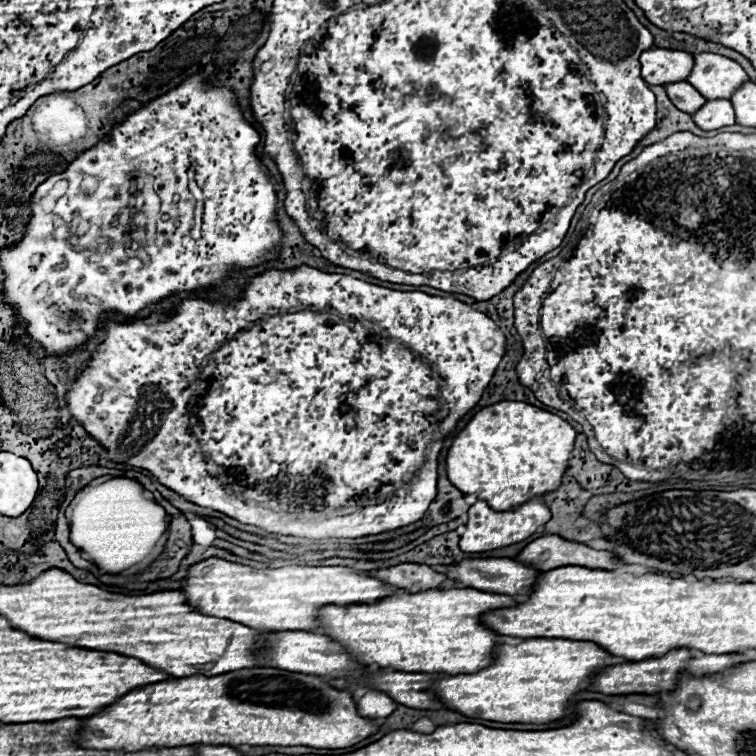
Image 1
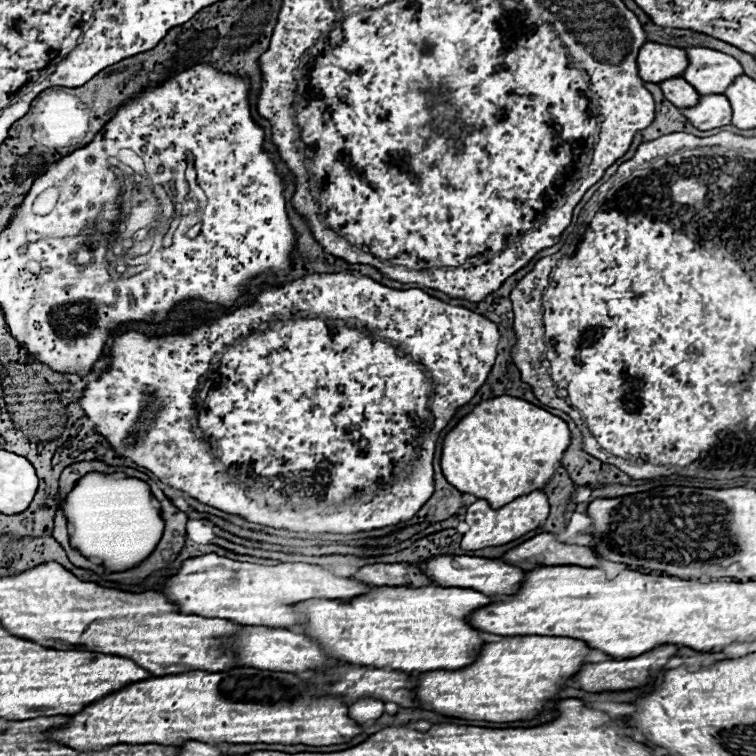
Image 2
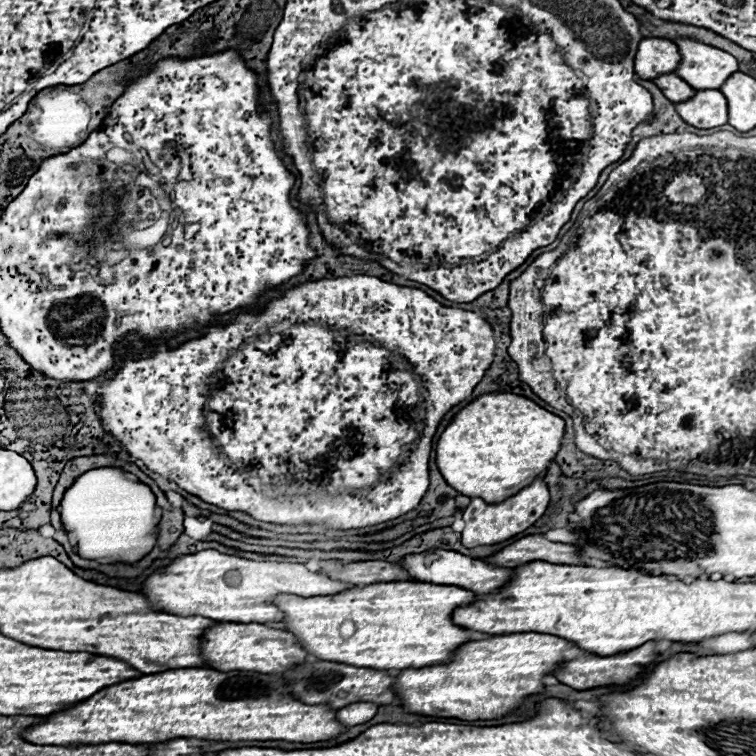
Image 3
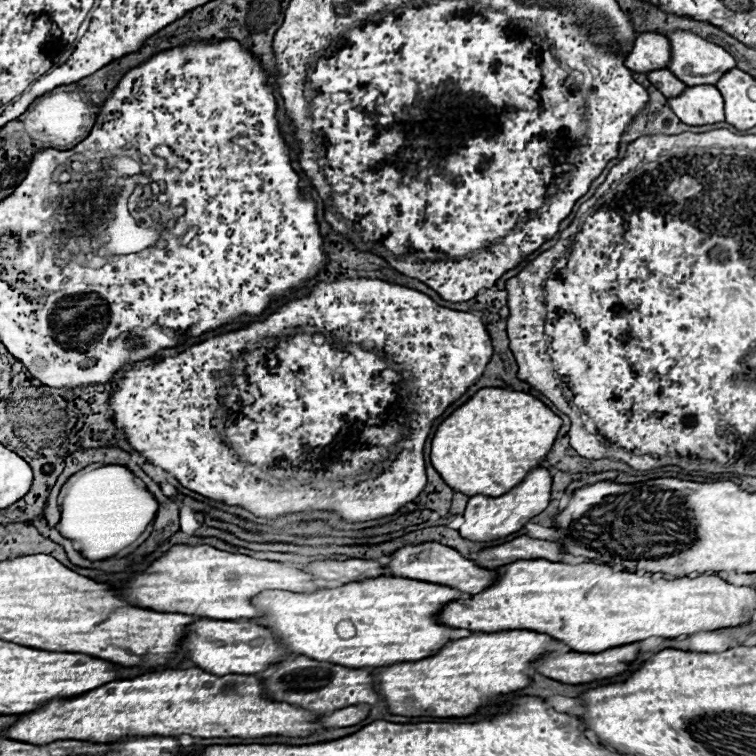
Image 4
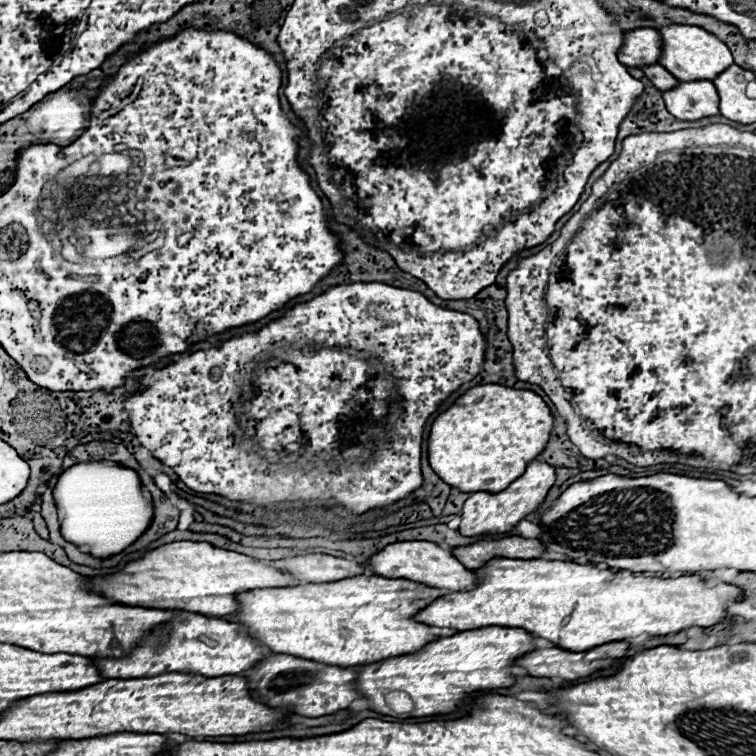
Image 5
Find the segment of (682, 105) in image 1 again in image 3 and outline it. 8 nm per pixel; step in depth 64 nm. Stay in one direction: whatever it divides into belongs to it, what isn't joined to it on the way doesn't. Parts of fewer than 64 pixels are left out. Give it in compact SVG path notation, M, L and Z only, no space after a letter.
M664 74L664 76L656 76L652 80L662 92L664 96L668 96L668 100L672 102L680 102L680 100L688 100L688 96L692 96L692 88L690 84L686 84L684 80L680 80L676 74Z

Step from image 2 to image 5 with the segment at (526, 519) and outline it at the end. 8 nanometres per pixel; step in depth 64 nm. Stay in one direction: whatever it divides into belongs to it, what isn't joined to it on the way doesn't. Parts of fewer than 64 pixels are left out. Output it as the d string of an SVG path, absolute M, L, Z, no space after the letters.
M532 460L526 466L526 472L516 478L506 490L502 492L474 492L470 498L464 502L462 508L462 524L460 532L464 536L488 536L488 534L504 534L516 526L518 520L522 520L526 514L534 512L542 500L546 498L548 490L554 484L554 466L542 462L542 460Z

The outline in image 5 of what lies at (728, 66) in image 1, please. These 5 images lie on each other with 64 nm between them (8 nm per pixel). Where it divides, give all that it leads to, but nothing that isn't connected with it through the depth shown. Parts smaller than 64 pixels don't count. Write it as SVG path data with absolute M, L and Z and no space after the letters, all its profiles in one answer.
M668 24L656 30L662 38L660 64L678 80L714 80L724 68L728 68L734 62L728 46L704 28L690 24Z

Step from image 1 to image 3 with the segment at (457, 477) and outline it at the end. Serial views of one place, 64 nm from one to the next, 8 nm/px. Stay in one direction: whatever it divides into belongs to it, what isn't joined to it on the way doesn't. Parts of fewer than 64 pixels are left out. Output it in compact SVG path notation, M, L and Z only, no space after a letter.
M488 392L478 396L466 408L462 408L452 422L444 428L436 442L436 466L442 472L444 480L460 494L470 498L484 498L488 502L498 502L508 496L514 496L520 488L526 486L534 476L542 476L556 456L556 448L560 448L560 440L564 436L564 420L534 400L508 392Z

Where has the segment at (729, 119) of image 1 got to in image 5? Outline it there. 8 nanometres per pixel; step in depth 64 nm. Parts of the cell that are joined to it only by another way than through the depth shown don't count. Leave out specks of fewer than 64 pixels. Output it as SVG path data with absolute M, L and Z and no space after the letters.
M710 80L678 82L674 88L662 92L662 98L666 102L668 112L672 112L672 116L676 116L678 120L700 120L718 114L718 92Z

